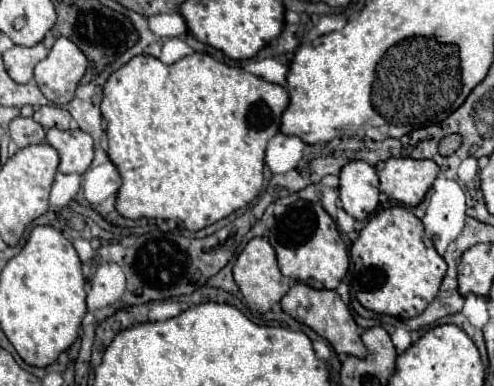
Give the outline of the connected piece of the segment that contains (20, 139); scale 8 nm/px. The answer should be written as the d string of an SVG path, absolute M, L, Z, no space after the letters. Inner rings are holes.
M16 117L10 123L10 137L18 147L28 147L34 143L44 143L46 131L42 125L38 125L32 117Z

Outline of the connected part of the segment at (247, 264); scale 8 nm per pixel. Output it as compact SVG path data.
M264 237L250 239L248 245L244 247L244 251L238 255L238 259L234 263L234 281L240 287L246 303L252 309L256 309L258 313L270 311L272 305L278 303L288 293L288 289L290 289L290 279L280 273L278 263L276 263L274 247Z

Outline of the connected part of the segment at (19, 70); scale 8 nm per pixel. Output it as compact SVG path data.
M38 43L34 47L20 47L14 45L12 49L8 49L4 53L4 65L8 75L16 81L16 83L30 83L32 81L32 73L34 67L40 59L44 59L48 55L48 49Z

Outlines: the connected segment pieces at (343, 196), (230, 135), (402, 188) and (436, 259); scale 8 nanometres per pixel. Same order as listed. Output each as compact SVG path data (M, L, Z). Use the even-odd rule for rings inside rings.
M350 161L340 173L340 201L348 215L366 219L378 207L378 173L366 161Z
M192 53L188 57L182 57L180 61L172 63L172 65L164 65L160 59L150 57L150 55L138 55L134 59L130 59L122 69L114 71L110 75L110 79L104 85L104 99L102 99L102 115L106 119L106 135L108 135L108 157L112 159L112 163L118 167L118 173L122 175L122 187L116 195L116 211L126 217L126 219L140 219L140 217L160 217L166 221L176 221L180 227L188 229L188 231L200 231L224 217L228 217L230 213L246 207L248 203L252 203L256 199L256 195L262 189L264 183L264 151L268 141L280 131L280 117L282 111L288 107L288 91L282 85L274 85L268 83L252 73L246 73L242 69L230 67L226 63L220 63L216 59L212 59L206 53Z
M390 157L380 171L380 191L394 201L416 207L432 187L438 173L440 167L434 161Z
M400 205L384 209L370 219L370 223L360 231L358 239L352 243L350 259L354 267L356 299L362 303L362 307L374 313L386 313L400 319L418 317L438 295L442 277L446 273L446 261L434 249L432 239L426 237L422 221L408 207L400 207Z

